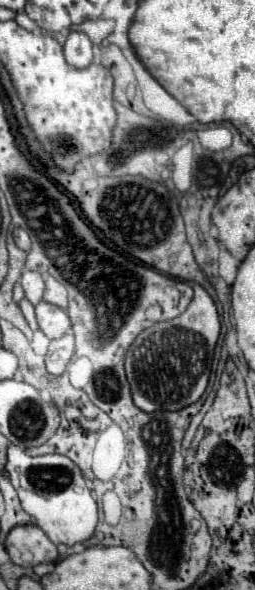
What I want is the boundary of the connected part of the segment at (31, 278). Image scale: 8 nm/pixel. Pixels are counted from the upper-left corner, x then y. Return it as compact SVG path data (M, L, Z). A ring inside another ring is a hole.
M23 272L21 276L21 286L25 290L25 298L35 306L41 302L43 298L43 288L45 288L45 282L43 282L43 276L39 272Z

